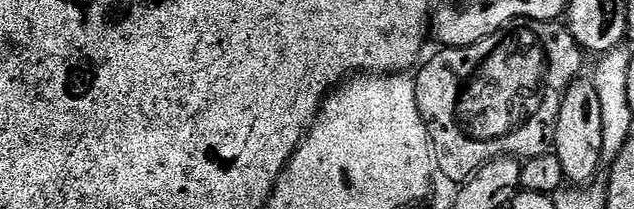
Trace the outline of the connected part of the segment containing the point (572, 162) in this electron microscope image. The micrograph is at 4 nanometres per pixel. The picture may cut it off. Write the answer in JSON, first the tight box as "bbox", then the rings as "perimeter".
{"bbox":[555,78,604,186],"perimeter":[[[580,78],[567,87],[561,102],[561,114],[555,127],[555,157],[561,162],[564,177],[572,185],[586,186],[596,179],[595,171],[604,163],[601,146],[601,101],[590,79]]]}

